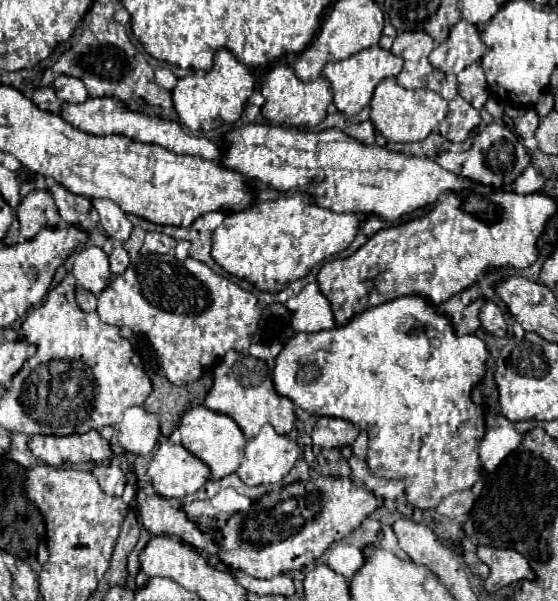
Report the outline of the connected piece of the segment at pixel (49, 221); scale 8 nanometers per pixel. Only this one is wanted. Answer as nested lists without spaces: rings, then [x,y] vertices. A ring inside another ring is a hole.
[[[42,190],[30,192],[18,204],[16,218],[20,222],[20,236],[24,240],[34,238],[42,228],[54,228],[60,224],[50,192],[42,192]]]

